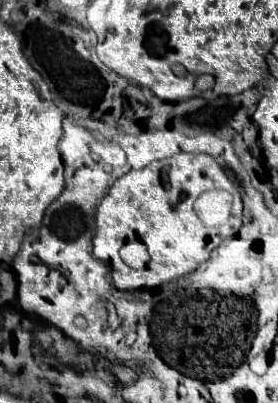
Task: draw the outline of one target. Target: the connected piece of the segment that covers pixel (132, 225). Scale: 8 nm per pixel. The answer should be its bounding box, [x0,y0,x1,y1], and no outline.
[93,153,243,291]

